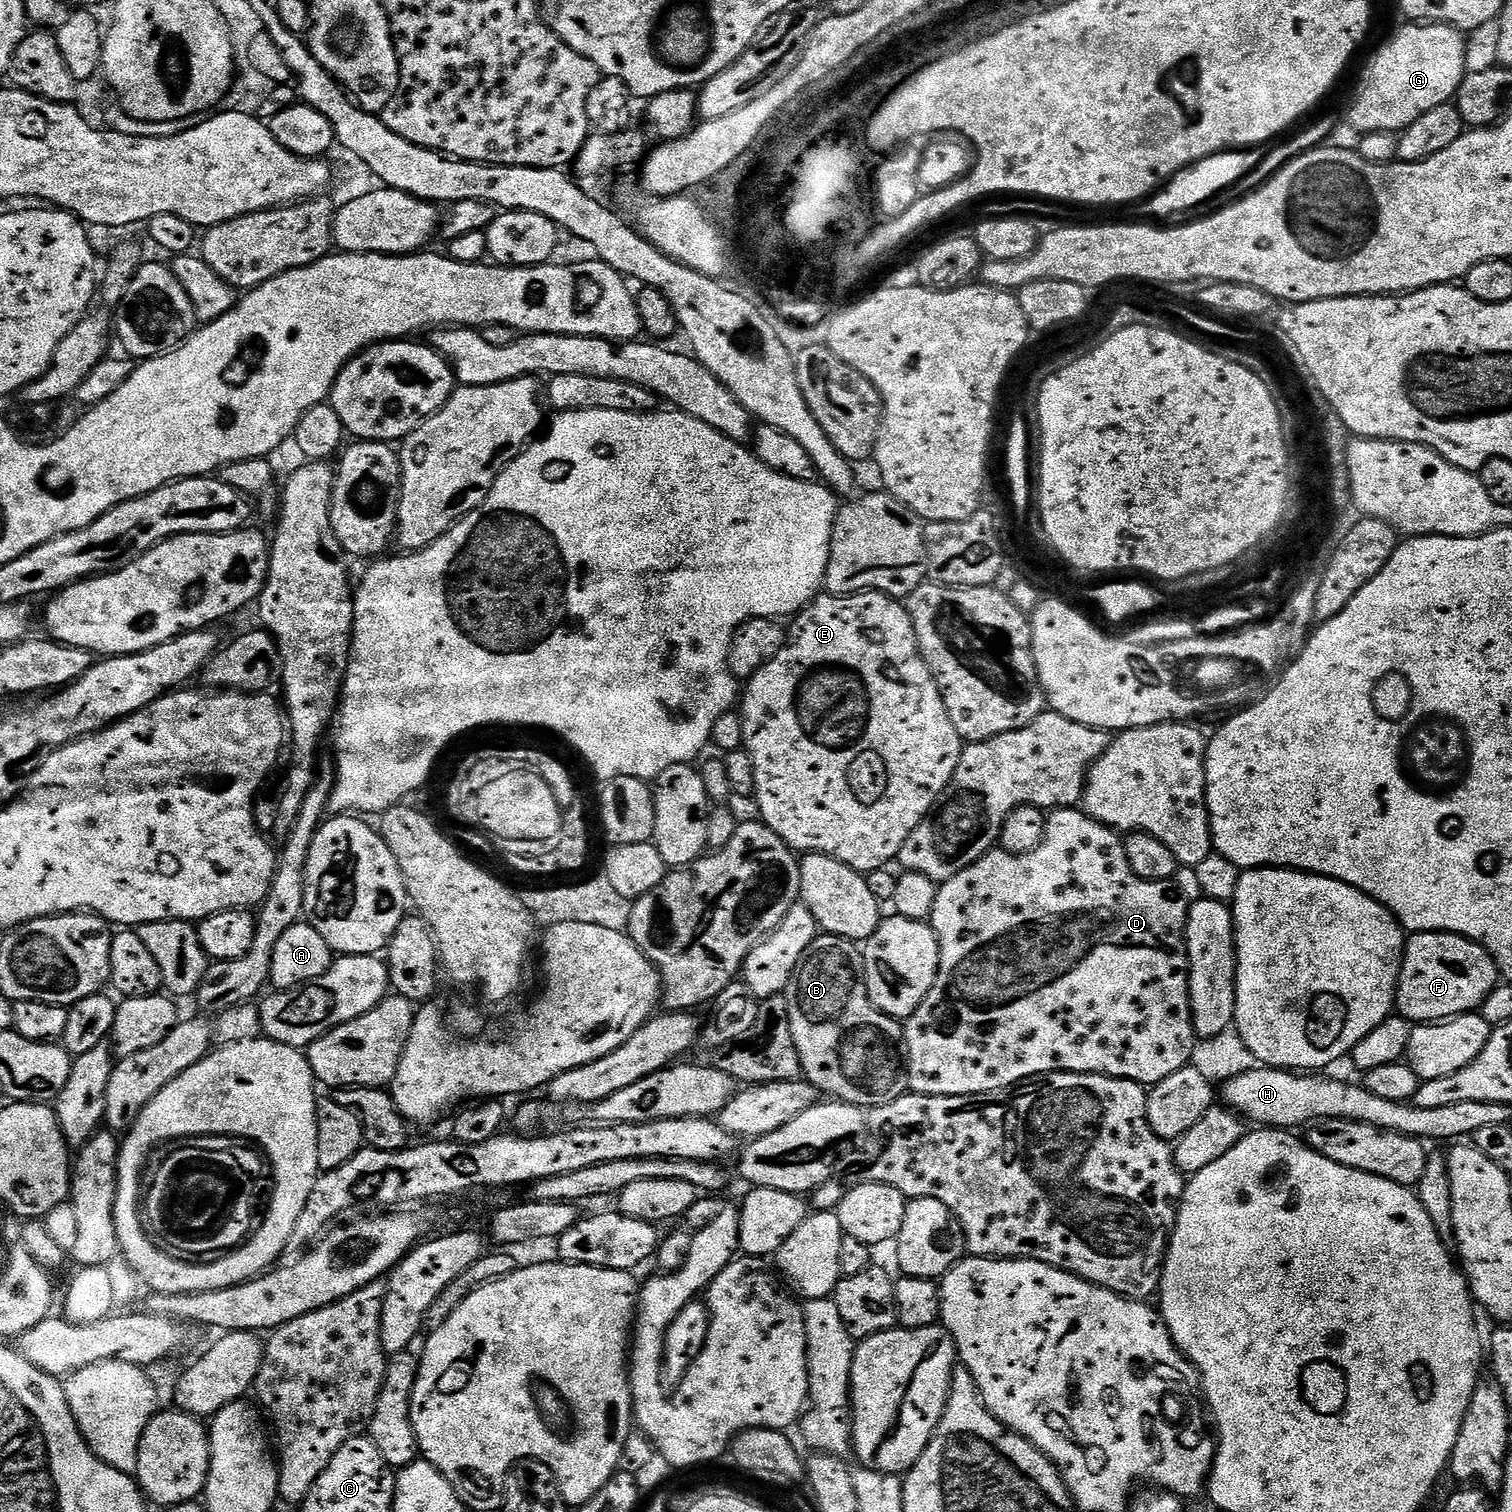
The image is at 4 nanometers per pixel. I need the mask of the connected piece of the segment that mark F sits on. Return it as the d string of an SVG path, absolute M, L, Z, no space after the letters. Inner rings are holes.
M1413 932L1404 945L1394 1008L1409 1022L1439 1022L1472 1014L1500 979L1496 959L1480 944L1453 932Z

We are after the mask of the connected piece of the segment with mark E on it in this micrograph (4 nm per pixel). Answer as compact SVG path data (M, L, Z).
M856 592L852 596L821 594L795 617L794 623L796 623L796 625L790 628L790 639L785 643L781 652L770 662L766 662L766 666L762 666L747 681L748 689L746 689L745 692L743 689L742 703L738 708L740 715L744 718L743 751L747 752L754 766L754 782L756 783L754 803L760 807L760 813L758 813L759 819L767 828L774 830L774 834L778 834L778 838L782 838L782 842L786 842L789 848L800 854L820 852L824 856L833 856L838 862L850 866L855 872L867 874L874 871L876 868L883 868L891 865L891 860L893 863L893 861L899 857L902 846L906 842L906 838L910 838L912 831L930 815L933 808L937 807L938 801L947 793L948 786L952 783L952 775L956 773L956 767L960 761L960 753L962 751L962 741L958 734L958 730L954 730L954 722L950 722L950 714L946 714L946 706L942 702L942 694L938 690L936 680L932 676L932 671L928 669L928 664L924 660L924 655L920 653L920 647L916 641L916 631L912 625L912 615L908 613L907 607L905 607L897 597L888 596L885 592Z

